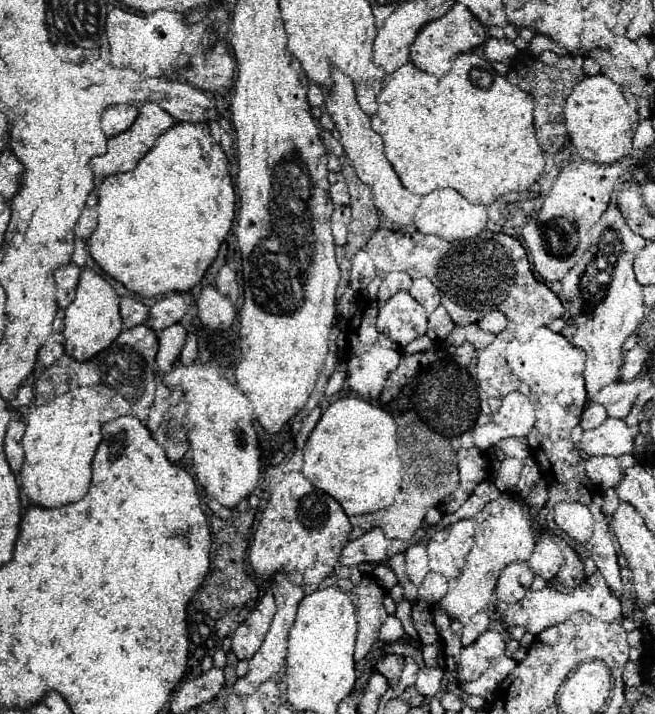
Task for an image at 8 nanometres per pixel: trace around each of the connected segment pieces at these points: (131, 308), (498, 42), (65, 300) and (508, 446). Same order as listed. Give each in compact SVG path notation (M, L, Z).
M131 297L119 299L119 311L121 311L121 319L123 319L125 327L135 327L149 319L149 307Z
M489 37L487 43L485 43L485 55L493 61L501 61L503 65L509 65L509 61L515 57L519 49L507 41L507 39L495 39L495 37Z
M67 263L55 271L55 285L57 285L57 305L65 309L71 299L73 291L77 287L77 281L81 277L81 269L75 263Z
M503 439L503 441L499 443L499 449L501 449L507 457L517 457L517 459L527 459L527 455L529 455L525 439Z

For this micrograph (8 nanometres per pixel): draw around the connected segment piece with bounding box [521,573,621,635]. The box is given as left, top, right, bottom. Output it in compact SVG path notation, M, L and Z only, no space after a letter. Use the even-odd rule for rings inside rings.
M595 573L591 577L585 577L579 585L575 585L571 591L567 593L559 593L557 589L553 587L545 587L541 591L527 591L527 595L523 597L521 601L521 607L529 613L529 621L525 625L525 629L531 633L531 635L537 635L541 633L543 629L551 627L551 625L557 625L561 621L565 621L569 615L577 613L577 611L585 611L593 617L597 617L599 621L619 621L621 619L621 605L619 605L619 599L611 593L611 589L607 587L605 579L601 577L601 573Z

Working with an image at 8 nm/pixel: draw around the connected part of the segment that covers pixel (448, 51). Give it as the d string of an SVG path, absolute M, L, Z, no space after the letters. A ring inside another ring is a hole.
M457 3L447 15L421 27L411 47L411 61L427 73L443 75L449 69L449 63L457 53L469 51L471 47L479 45L483 39L487 39L487 27L481 21L475 21L475 15L465 5Z

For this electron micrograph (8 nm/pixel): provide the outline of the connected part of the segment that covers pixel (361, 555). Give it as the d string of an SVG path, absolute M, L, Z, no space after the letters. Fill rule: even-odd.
M371 529L369 533L351 541L343 549L339 563L349 565L349 567L355 567L363 561L369 561L369 563L381 563L383 561L383 563L387 563L393 555L407 551L409 545L411 543L401 541L401 539L387 539L381 529Z

